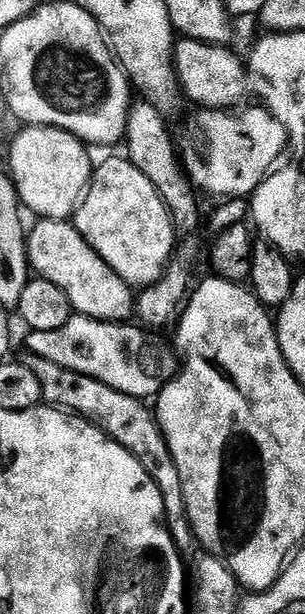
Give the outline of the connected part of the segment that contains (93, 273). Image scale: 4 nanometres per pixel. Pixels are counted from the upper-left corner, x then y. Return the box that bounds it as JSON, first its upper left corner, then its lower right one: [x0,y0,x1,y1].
[28,220,136,322]

